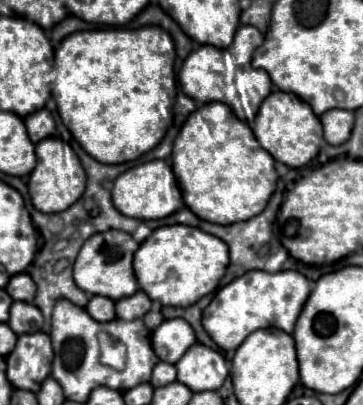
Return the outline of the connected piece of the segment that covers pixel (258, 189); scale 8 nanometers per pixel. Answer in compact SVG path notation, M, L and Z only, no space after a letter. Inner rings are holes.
M223 102L203 104L185 120L185 124L173 144L171 168L179 182L179 188L183 190L183 200L185 200L187 208L193 214L197 214L201 220L207 220L213 224L223 224L223 226L243 222L243 220L249 220L249 218L261 214L277 184L273 156L259 146L251 128L243 120L239 120L233 114L233 110Z

